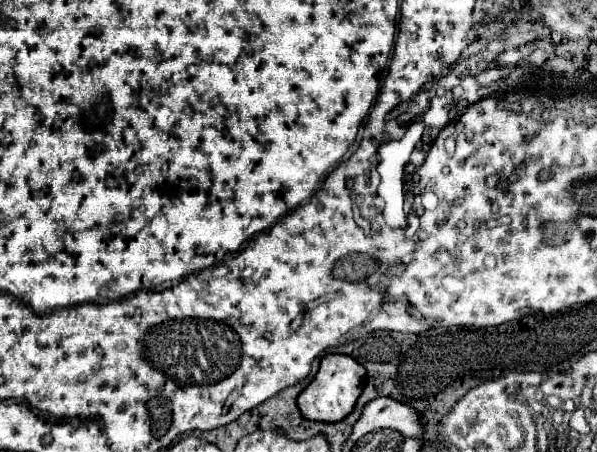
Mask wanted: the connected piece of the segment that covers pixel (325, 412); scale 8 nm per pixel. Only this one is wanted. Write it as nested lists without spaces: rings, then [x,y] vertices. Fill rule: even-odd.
[[[339,353],[325,355],[321,359],[321,367],[319,367],[315,379],[305,387],[305,391],[297,399],[301,415],[305,419],[325,421],[325,423],[337,423],[337,421],[345,419],[353,411],[353,407],[363,391],[363,381],[365,381],[365,367],[359,365],[353,357],[339,355]]]

